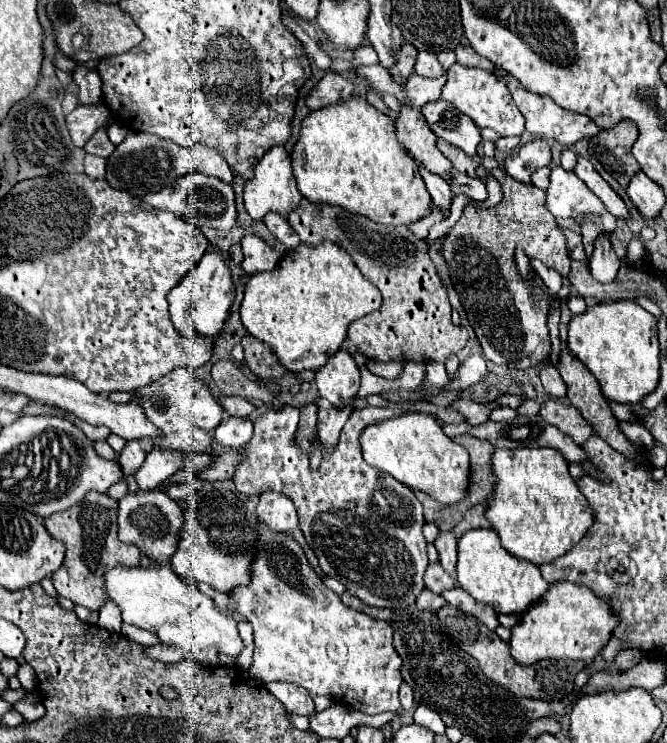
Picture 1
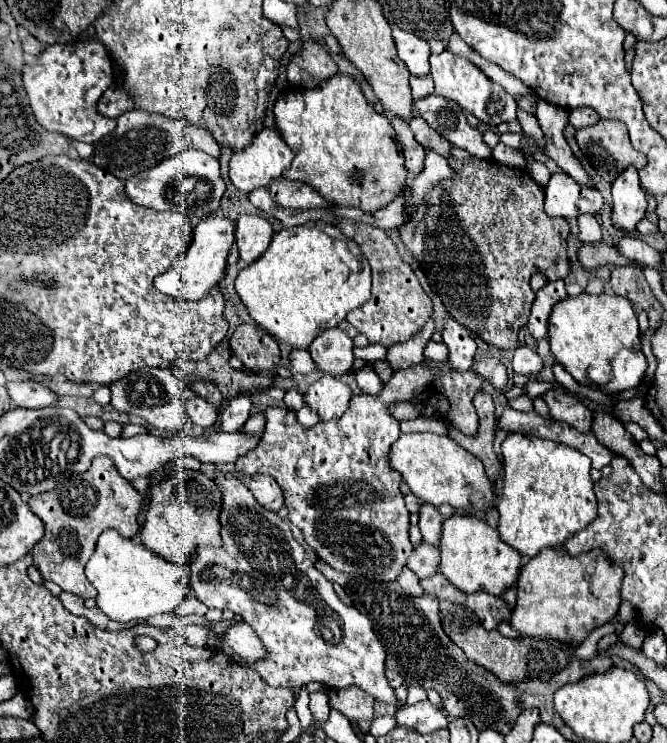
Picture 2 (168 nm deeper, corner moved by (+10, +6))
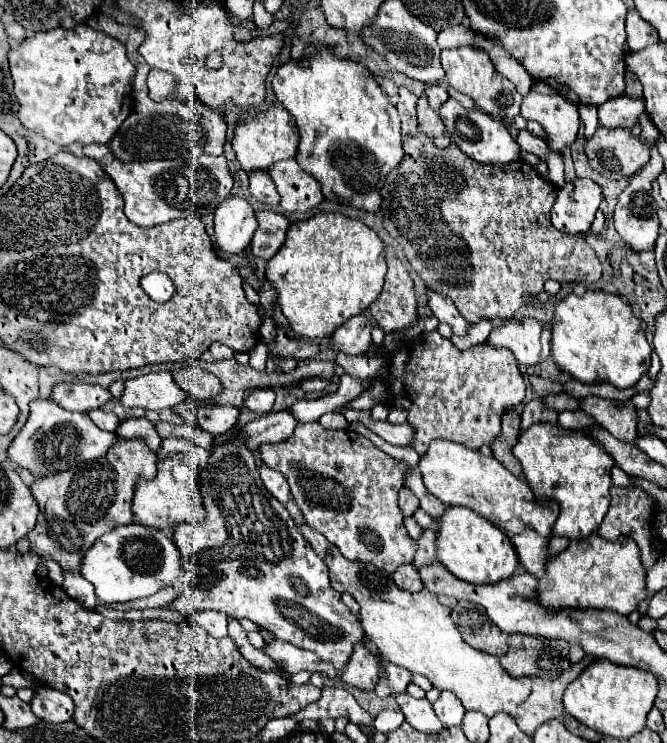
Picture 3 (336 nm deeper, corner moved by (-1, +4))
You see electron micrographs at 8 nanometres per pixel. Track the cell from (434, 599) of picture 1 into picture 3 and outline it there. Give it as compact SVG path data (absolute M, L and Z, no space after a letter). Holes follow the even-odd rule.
M403 564L403 566L393 574L393 580L395 580L395 584L397 584L401 590L407 590L407 592L411 592L411 594L423 590L419 572L413 568L413 564Z

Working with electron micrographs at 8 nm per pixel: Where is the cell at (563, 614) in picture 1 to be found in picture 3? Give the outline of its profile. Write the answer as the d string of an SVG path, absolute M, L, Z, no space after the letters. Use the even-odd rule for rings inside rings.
M595 532L585 540L571 540L563 552L553 556L547 562L545 576L539 580L537 588L539 606L543 606L549 614L563 608L599 608L627 616L645 598L645 570L633 538L621 536L619 542L609 542Z

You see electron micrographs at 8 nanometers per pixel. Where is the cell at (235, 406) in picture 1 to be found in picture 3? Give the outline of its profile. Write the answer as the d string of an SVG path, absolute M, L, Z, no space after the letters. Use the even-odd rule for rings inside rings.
M183 368L179 372L173 372L173 378L179 388L197 400L211 400L223 390L221 382L201 368Z

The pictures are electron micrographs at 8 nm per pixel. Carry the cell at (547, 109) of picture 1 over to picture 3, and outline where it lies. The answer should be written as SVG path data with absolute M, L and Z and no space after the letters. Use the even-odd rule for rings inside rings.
M629 96L613 98L599 106L599 124L605 128L633 128L643 110L643 100L635 100Z

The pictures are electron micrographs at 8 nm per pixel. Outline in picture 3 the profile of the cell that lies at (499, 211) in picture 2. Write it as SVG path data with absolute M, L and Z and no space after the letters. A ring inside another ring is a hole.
M417 134L411 138L403 136L403 148L405 148L405 162L399 166L397 172L391 172L387 176L387 182L381 188L381 196L383 196L381 212L385 216L385 220L383 220L385 230L393 238L395 236L399 238L399 244L405 250L409 264L419 272L419 276L425 280L425 284L431 290L439 290L445 298L451 298L451 302L455 302L455 306L459 308L463 318L467 318L469 322L475 324L483 318L487 318L487 320L511 320L511 318L515 318L515 312L521 308L543 308L543 304L537 300L537 294L543 290L545 280L555 280L555 282L563 284L563 282L597 282L601 278L599 258L597 258L595 250L585 242L585 238L573 236L573 234L563 234L561 230L555 230L555 226L551 224L549 210L557 198L557 188L549 180L539 176L539 172L531 164L527 164L523 160L521 162L515 160L509 164L501 164L505 168L483 166L483 164L477 164L475 160L467 158L467 154L463 154L463 150L459 150L453 142L443 150L435 148L433 140L427 138L425 134Z

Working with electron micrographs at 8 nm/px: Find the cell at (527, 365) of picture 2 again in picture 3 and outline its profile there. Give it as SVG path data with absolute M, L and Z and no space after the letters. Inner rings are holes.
M525 318L521 322L509 320L505 326L493 330L487 340L491 346L509 348L519 360L519 364L529 368L541 362L541 328L543 324L537 322L535 318Z

